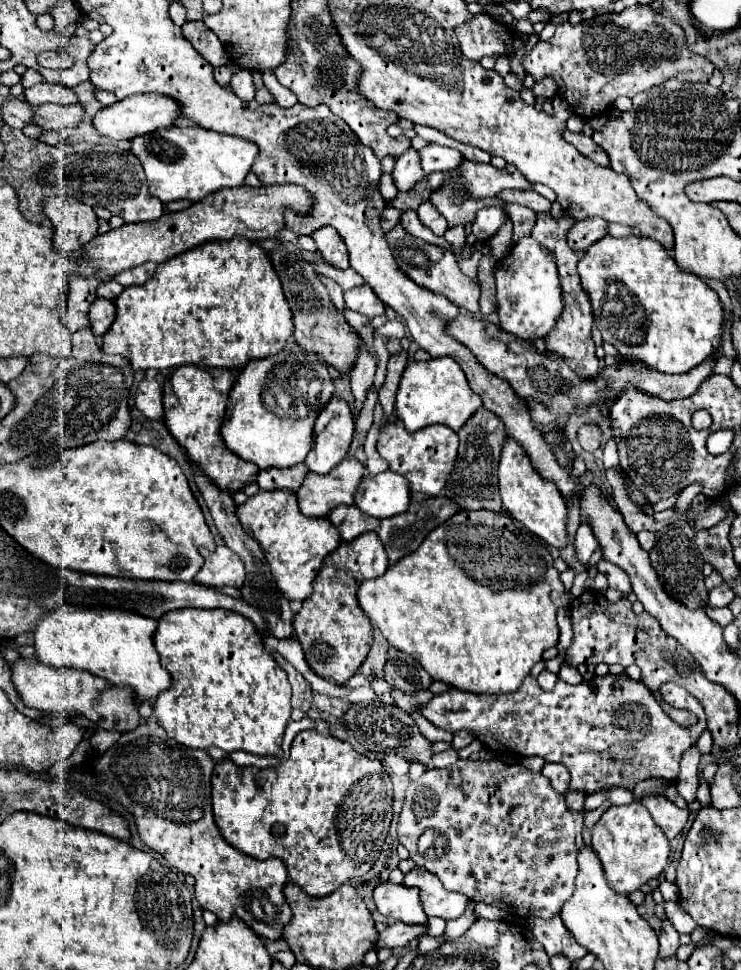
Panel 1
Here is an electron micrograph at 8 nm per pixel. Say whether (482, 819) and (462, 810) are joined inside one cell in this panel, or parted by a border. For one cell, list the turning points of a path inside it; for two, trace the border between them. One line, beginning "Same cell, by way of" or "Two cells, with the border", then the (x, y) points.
Same cell, by way of (481, 810)

